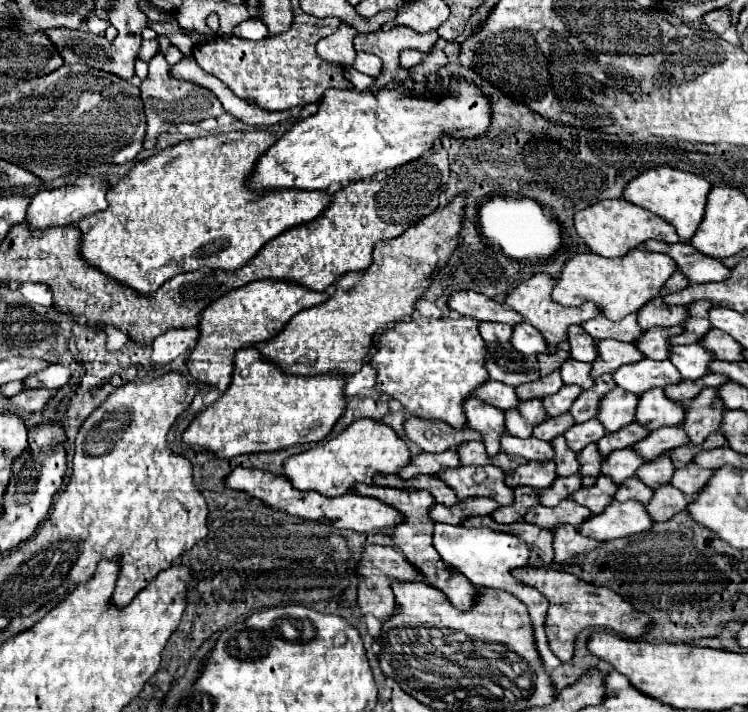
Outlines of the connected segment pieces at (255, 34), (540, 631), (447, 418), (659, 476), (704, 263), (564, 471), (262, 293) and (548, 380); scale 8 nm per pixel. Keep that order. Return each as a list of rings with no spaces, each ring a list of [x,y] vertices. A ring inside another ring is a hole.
[[[250,18],[250,20],[246,20],[246,22],[236,26],[232,35],[246,38],[246,40],[262,40],[264,36],[268,36],[268,32],[266,32],[266,26],[260,24],[260,20]]]
[[[436,522],[434,524],[434,536],[432,536],[432,544],[436,548],[436,552],[440,554],[440,558],[456,568],[460,574],[464,574],[472,584],[476,586],[488,586],[488,588],[500,588],[510,592],[512,596],[516,596],[518,600],[522,600],[522,604],[526,604],[528,614],[532,616],[532,630],[534,630],[534,640],[536,640],[536,650],[540,652],[540,660],[544,664],[546,670],[554,670],[560,660],[550,652],[548,648],[548,640],[544,634],[544,616],[546,616],[546,608],[548,608],[548,600],[534,588],[518,584],[512,576],[510,570],[512,568],[522,568],[528,564],[528,546],[524,540],[506,534],[506,532],[496,532],[490,528],[464,528],[464,526],[452,526],[452,524],[442,524]]]
[[[412,318],[408,322],[398,322],[396,328],[380,334],[378,346],[370,358],[370,366],[376,370],[376,390],[398,400],[412,416],[442,420],[454,428],[462,428],[466,424],[462,400],[488,380],[488,372],[484,370],[484,348],[486,342],[478,334],[478,320],[472,318]]]
[[[658,456],[650,462],[644,462],[644,468],[640,468],[640,472],[636,472],[636,478],[640,478],[648,488],[656,490],[658,486],[670,482],[674,474],[674,466],[670,462],[668,456]]]
[[[648,240],[648,244],[640,244],[642,250],[648,252],[662,252],[668,254],[676,260],[678,270],[688,276],[690,284],[702,284],[702,282],[720,282],[724,280],[730,270],[726,266],[722,266],[720,260],[716,258],[708,258],[700,252],[696,252],[694,248],[690,248],[690,244],[686,242],[676,242],[676,244],[666,244],[666,242],[656,242],[656,240]]]
[[[556,436],[556,440],[550,440],[552,448],[556,448],[556,460],[552,460],[556,464],[556,472],[558,476],[570,476],[578,472],[578,460],[576,460],[576,452],[572,452],[566,446],[564,436]]]
[[[258,280],[224,294],[202,310],[202,318],[198,324],[200,336],[186,362],[188,372],[194,376],[194,380],[206,382],[222,394],[230,384],[232,360],[238,348],[246,348],[276,336],[292,316],[306,308],[322,304],[326,298],[328,294],[324,292],[314,292],[300,284],[280,280]]]
[[[552,372],[540,380],[536,380],[536,384],[520,384],[520,388],[516,388],[516,396],[520,396],[520,400],[528,400],[528,398],[544,398],[550,394],[556,394],[560,388],[564,386],[560,372]]]

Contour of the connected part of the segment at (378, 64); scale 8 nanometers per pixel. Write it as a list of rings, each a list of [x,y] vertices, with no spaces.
[[[358,52],[356,60],[354,60],[354,68],[358,72],[364,72],[368,76],[378,76],[384,68],[382,60],[378,56],[372,56],[372,54],[364,54],[364,52]]]

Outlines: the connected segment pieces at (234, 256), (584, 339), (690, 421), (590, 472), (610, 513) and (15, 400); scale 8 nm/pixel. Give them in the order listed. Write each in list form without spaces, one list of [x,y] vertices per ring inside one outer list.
[[[258,130],[204,136],[196,140],[184,140],[134,164],[134,168],[124,178],[108,188],[108,208],[76,224],[82,234],[82,260],[98,268],[108,278],[114,278],[144,296],[154,294],[176,274],[194,272],[200,268],[220,268],[230,272],[238,270],[250,258],[254,258],[266,242],[292,226],[314,220],[330,202],[328,194],[316,190],[276,190],[256,194],[246,188],[246,178],[252,172],[254,162],[274,142],[276,136]]]
[[[580,326],[568,328],[568,344],[570,344],[570,356],[574,360],[592,362],[596,358],[596,340],[592,340]]]
[[[704,388],[686,406],[686,416],[680,428],[688,434],[690,444],[702,444],[710,432],[716,432],[724,414],[724,404],[714,388]]]
[[[588,444],[584,450],[580,450],[578,460],[580,460],[580,474],[582,474],[582,478],[594,480],[600,474],[602,456],[596,450],[596,444]]]
[[[636,500],[626,502],[612,502],[604,512],[592,514],[592,520],[584,520],[584,524],[578,526],[578,532],[582,536],[606,542],[614,538],[624,538],[630,534],[644,532],[652,526],[652,518],[648,516],[644,504]]]
[[[44,388],[44,390],[24,390],[24,392],[16,394],[16,396],[12,396],[10,402],[14,404],[14,408],[18,412],[26,412],[26,414],[34,412],[34,414],[38,414],[38,412],[42,412],[44,404],[52,396],[56,396],[56,390],[48,390],[48,388]]]

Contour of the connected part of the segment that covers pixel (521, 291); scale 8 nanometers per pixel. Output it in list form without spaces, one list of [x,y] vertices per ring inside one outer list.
[[[534,274],[530,280],[524,280],[520,286],[516,286],[514,290],[510,290],[504,298],[504,302],[518,314],[524,316],[526,322],[530,322],[546,340],[548,344],[548,352],[556,352],[556,344],[566,340],[566,328],[570,324],[582,324],[586,320],[590,320],[592,316],[598,316],[600,310],[592,304],[592,302],[584,302],[582,306],[560,306],[556,302],[550,300],[550,292],[554,288],[554,280],[548,274]]]

